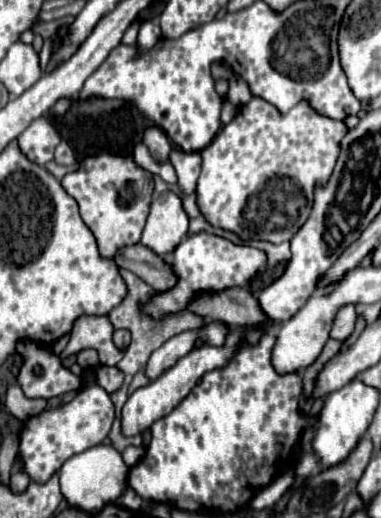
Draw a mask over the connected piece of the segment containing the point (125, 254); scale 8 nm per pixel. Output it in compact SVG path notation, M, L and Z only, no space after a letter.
M143 244L119 248L119 252L115 254L115 262L119 268L127 268L137 274L157 292L167 292L177 284L177 276L175 272L171 272L171 260L157 256Z

